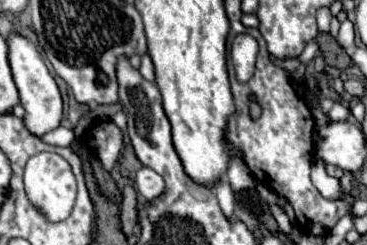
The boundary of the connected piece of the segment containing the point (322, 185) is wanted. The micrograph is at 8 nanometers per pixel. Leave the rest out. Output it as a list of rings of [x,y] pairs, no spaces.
[[[316,159],[312,165],[312,183],[318,187],[318,191],[322,191],[322,195],[326,195],[328,199],[338,199],[338,195],[342,195],[342,189],[338,187],[338,181],[330,175],[326,175],[324,169],[324,161]]]

